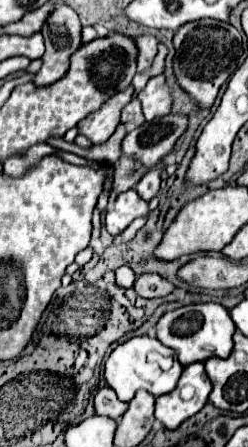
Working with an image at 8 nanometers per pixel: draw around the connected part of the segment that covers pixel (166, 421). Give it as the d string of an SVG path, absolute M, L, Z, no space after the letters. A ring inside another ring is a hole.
M190 363L184 367L184 373L172 393L166 393L162 397L156 397L156 419L166 427L166 429L178 429L182 421L188 417L196 415L208 401L208 395L212 391L212 383L204 371L204 363Z

